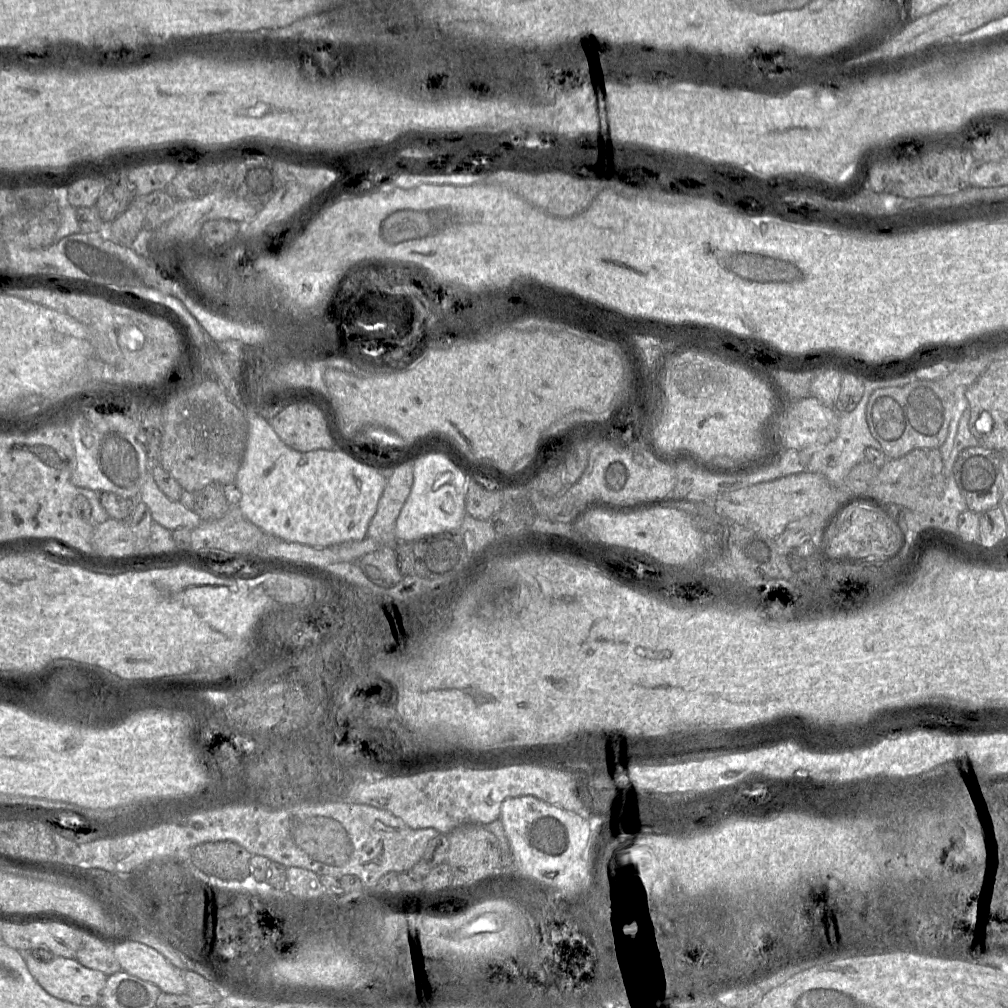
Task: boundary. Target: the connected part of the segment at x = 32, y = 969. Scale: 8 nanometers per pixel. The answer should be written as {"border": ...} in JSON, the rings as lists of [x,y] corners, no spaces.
{"border":[[[21,952],[27,968],[37,983],[51,996],[77,1005],[94,1006],[100,1002],[100,994],[108,976],[101,971],[83,966],[75,959],[54,957],[49,962],[41,962],[34,958],[31,952]]]}

